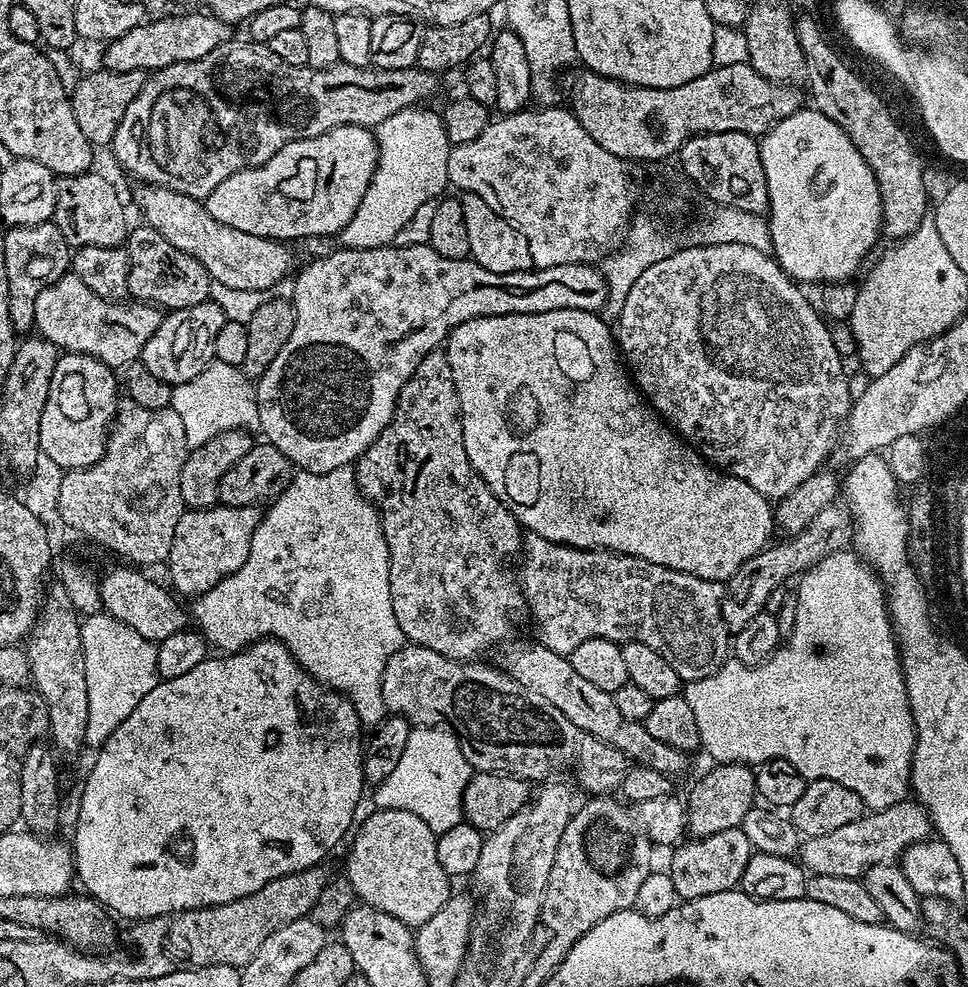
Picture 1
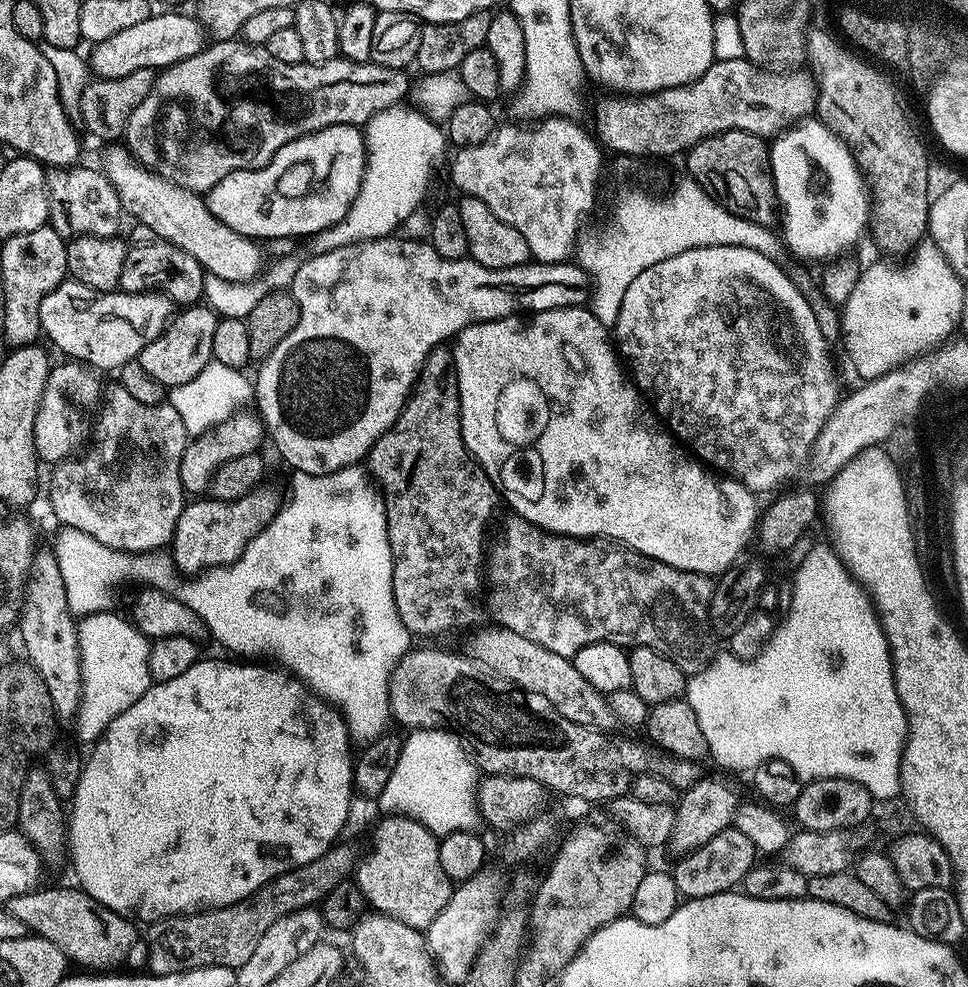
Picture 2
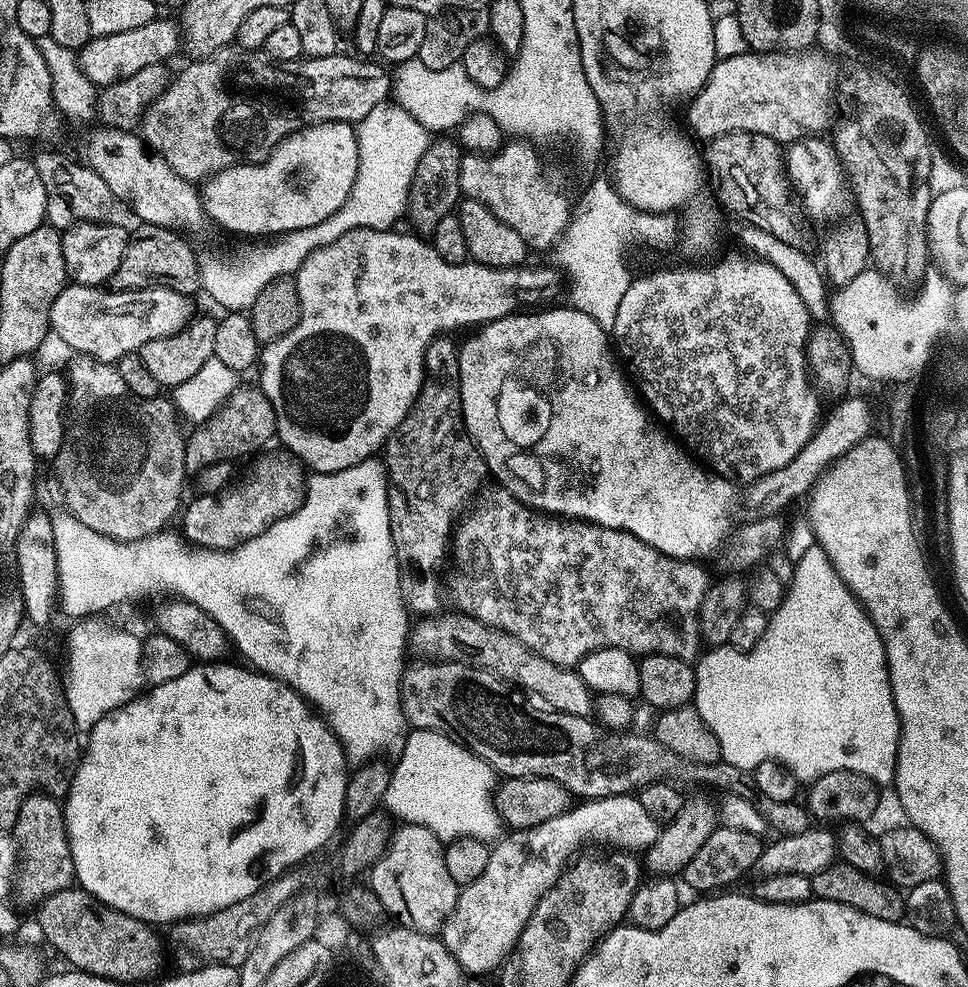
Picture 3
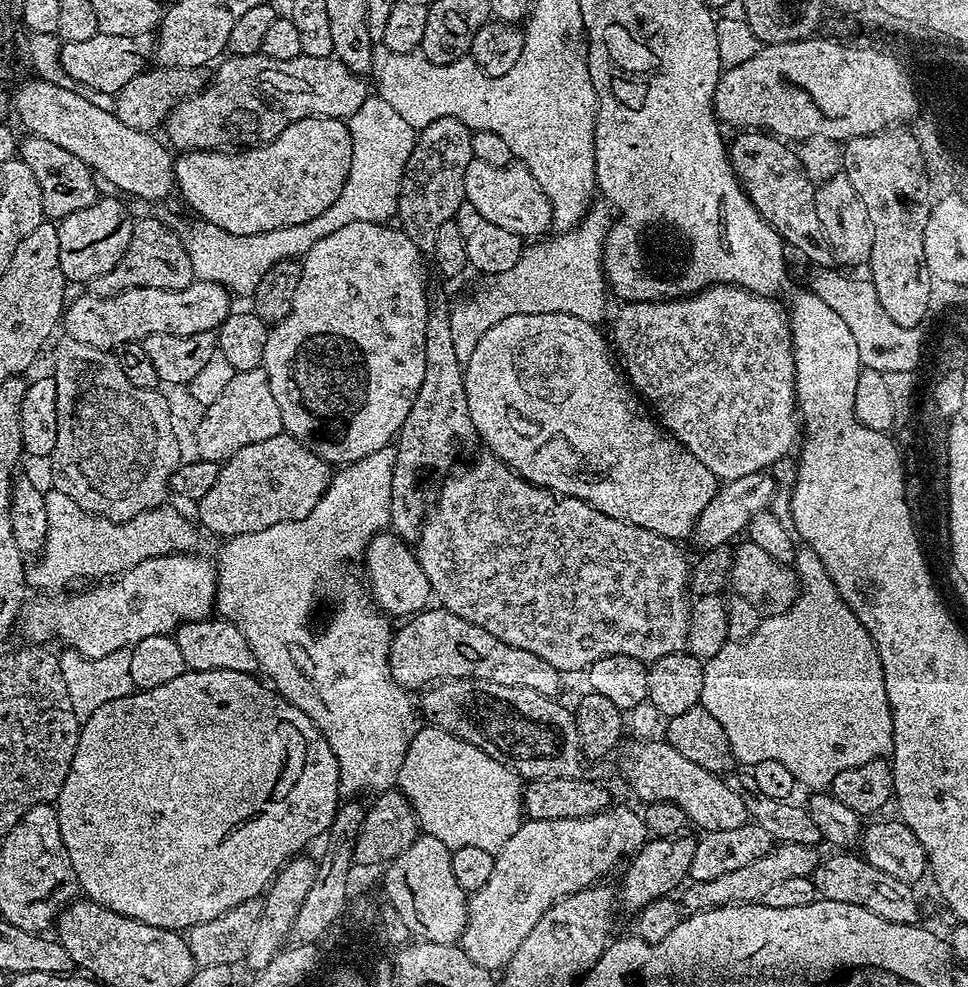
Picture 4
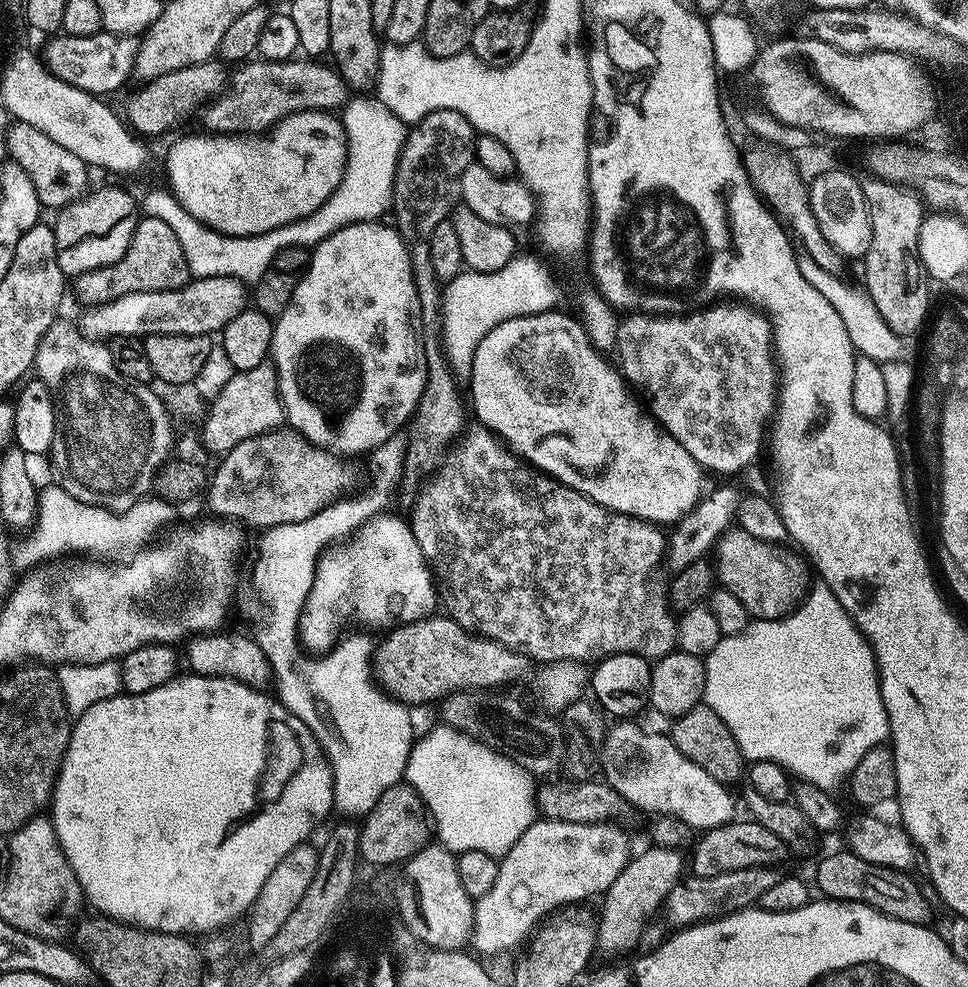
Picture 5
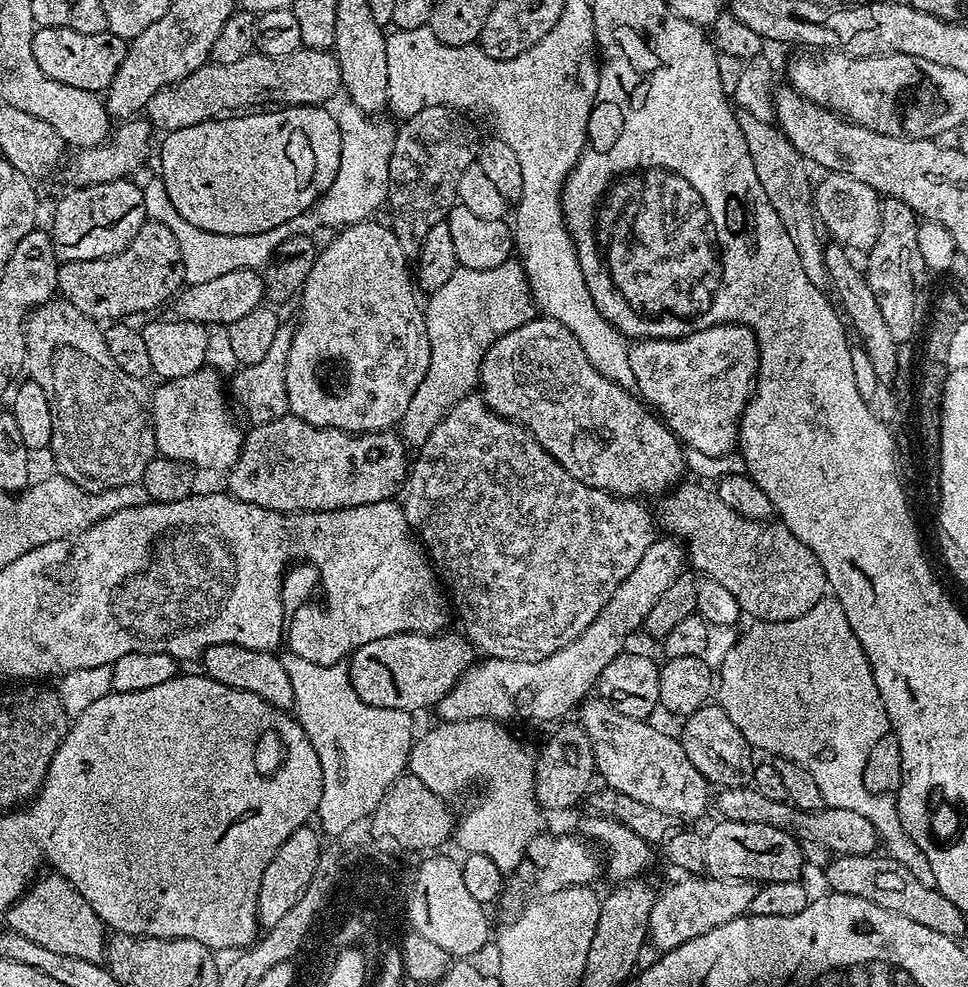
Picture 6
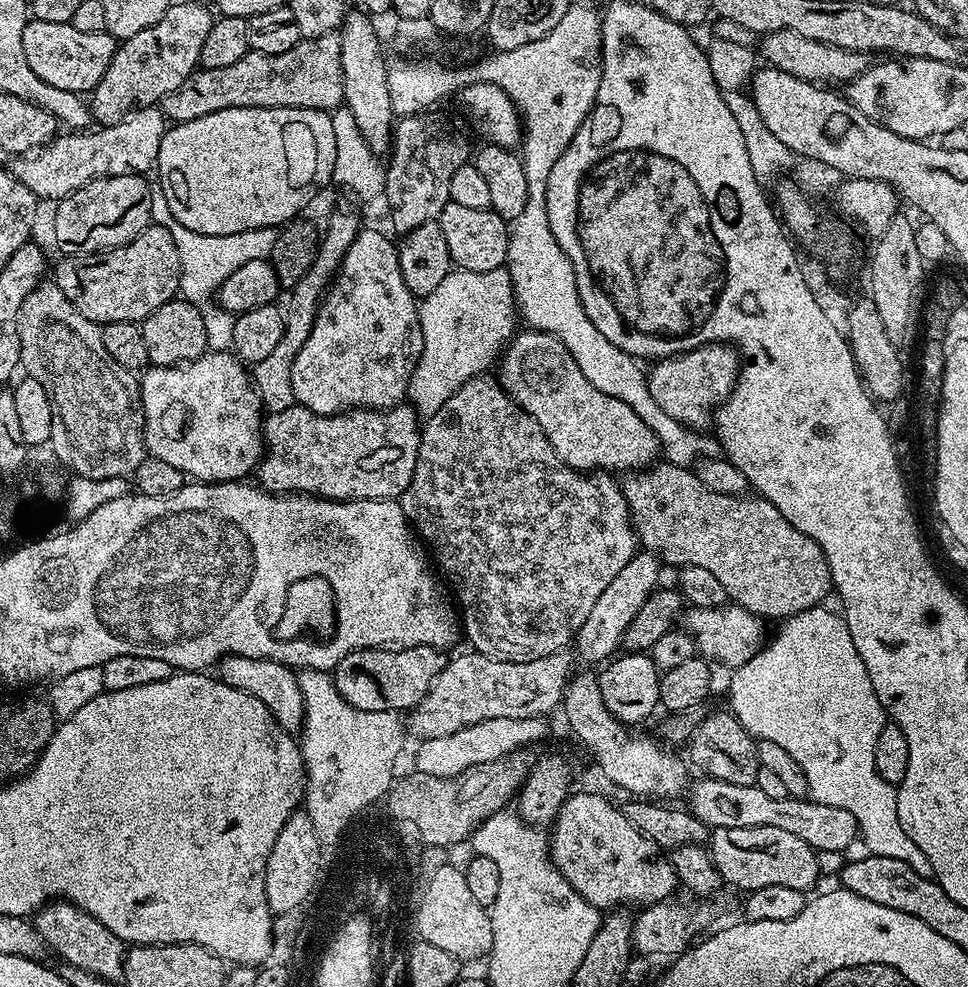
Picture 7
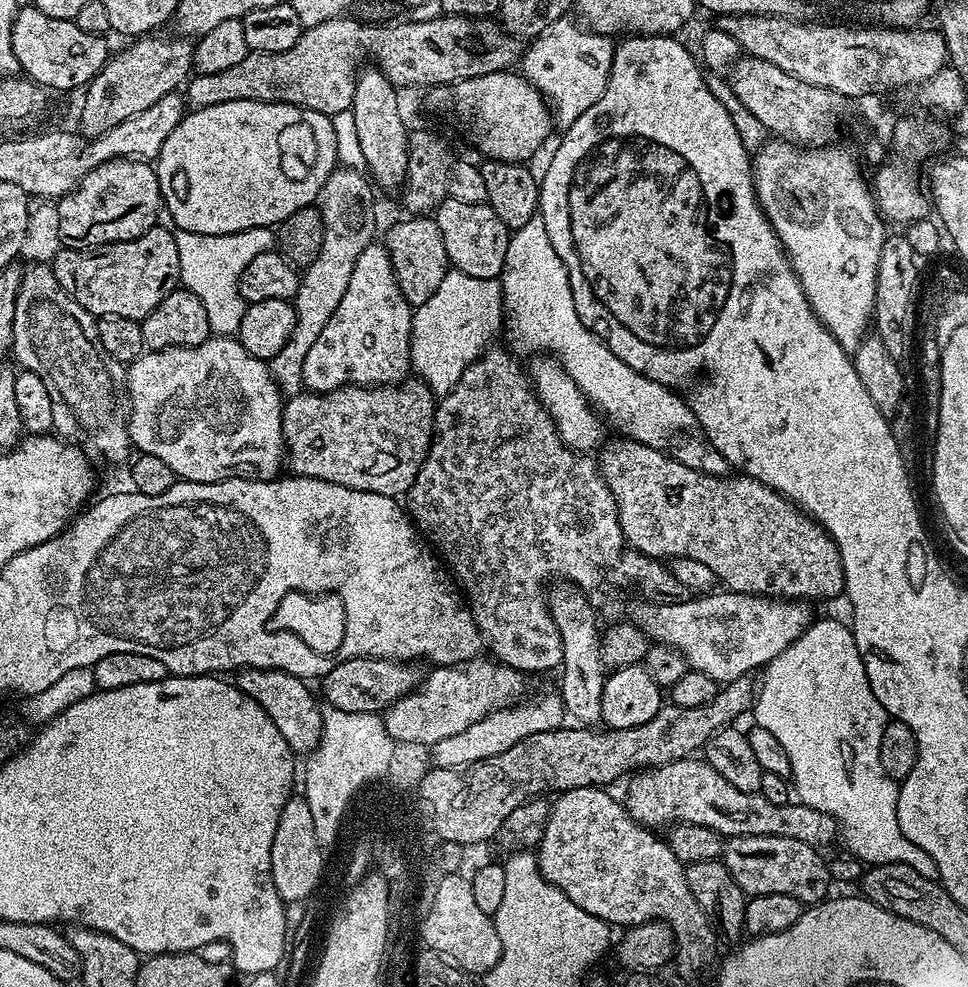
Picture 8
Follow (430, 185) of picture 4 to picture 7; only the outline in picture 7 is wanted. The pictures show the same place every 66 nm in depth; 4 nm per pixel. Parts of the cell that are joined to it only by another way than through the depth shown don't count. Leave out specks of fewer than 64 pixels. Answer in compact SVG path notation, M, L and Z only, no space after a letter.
M434 112L416 113L413 116L401 117L393 129L393 147L389 153L386 169L383 197L391 210L390 218L399 235L405 236L428 221L439 219L441 210L450 202L450 183L454 171L469 161L472 148L467 140L452 130Z

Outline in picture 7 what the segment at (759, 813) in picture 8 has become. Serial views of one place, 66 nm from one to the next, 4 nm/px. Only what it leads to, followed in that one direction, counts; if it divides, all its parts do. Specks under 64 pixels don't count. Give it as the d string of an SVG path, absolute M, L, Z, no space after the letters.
M700 778L690 788L692 804L690 810L707 824L709 829L718 828L749 828L750 826L778 826L778 830L787 830L802 838L817 853L822 851L849 851L852 843L857 843L858 829L854 814L842 810L842 806L826 806L811 798L800 799L787 796L786 798L770 798L763 790L758 790L755 784L750 786L734 786L734 782L722 782L711 778Z

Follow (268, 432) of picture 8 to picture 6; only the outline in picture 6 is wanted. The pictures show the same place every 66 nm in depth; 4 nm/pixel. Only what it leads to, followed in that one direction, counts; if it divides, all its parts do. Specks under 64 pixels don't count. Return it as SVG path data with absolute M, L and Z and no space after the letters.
M205 366L194 374L186 374L186 378L163 381L153 396L151 393L152 429L159 455L181 460L197 470L205 468L220 474L234 466L240 453L242 428L240 432L232 417L226 384L220 380L221 373Z

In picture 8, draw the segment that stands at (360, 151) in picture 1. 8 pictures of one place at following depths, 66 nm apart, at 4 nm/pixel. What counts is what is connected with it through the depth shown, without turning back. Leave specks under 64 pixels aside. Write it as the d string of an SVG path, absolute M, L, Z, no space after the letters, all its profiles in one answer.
M231 100L218 102L218 106L206 106L189 111L180 119L178 126L170 130L170 138L166 138L166 142L160 148L160 155L154 161L156 177L160 183L160 199L166 212L168 208L169 214L172 215L173 222L171 223L181 232L210 234L211 236L234 234L251 228L275 229L286 218L290 218L294 210L302 210L319 201L322 186L326 186L326 178L330 178L330 174L337 166L338 157L332 117L318 114L318 110L306 110L293 104L267 104L261 100Z

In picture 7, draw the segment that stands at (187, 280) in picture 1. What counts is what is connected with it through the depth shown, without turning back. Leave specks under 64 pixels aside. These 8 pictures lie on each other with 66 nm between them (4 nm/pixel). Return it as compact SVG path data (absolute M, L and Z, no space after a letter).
M152 222L121 248L108 248L105 252L91 252L85 256L64 256L56 264L55 284L62 294L70 298L70 302L86 318L101 326L110 322L142 322L158 306L173 299L180 291L180 263L178 262L178 246L174 246L174 238L170 238L170 230L161 224Z

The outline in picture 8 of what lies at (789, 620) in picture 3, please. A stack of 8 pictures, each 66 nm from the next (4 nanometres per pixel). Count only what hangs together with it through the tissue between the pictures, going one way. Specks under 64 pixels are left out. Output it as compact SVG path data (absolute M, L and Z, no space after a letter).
M813 619L812 623L808 625L807 630L793 644L786 646L786 650L782 650L782 654L778 654L778 658L774 658L766 665L762 675L764 677L758 680L758 691L754 696L754 713L756 712L754 720L757 725L770 730L770 733L778 738L779 745L786 750L786 755L792 767L790 780L794 785L795 799L801 804L834 817L838 825L839 839L841 841L844 839L845 846L849 848L847 851L865 865L905 864L914 870L918 870L918 874L922 874L922 878L937 879L934 858L930 858L930 854L926 854L926 850L922 850L922 846L914 846L914 842L910 842L910 838L906 838L906 834L902 834L902 826L898 826L898 794L900 790L897 781L890 779L886 774L886 770L882 766L882 758L880 757L882 730L888 725L890 717L885 712L882 702L878 702L878 698L874 698L874 690L870 690L870 678L866 674L866 666L862 662L862 654L858 654L858 646L852 637L851 627L845 621L843 624L840 620Z

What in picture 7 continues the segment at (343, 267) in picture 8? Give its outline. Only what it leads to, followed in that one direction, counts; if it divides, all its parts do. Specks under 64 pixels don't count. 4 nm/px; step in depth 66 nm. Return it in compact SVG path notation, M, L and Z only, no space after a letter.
M348 208L334 213L328 220L328 229L326 227L323 229L320 249L310 270L306 270L303 278L287 293L288 308L286 307L284 312L282 339L278 341L278 346L274 346L274 351L267 358L262 358L262 362L254 365L250 372L256 393L260 395L261 405L269 413L281 412L296 403L292 381L294 358L298 358L298 350L306 346L306 338L310 338L310 330L314 330L314 318L318 314L320 304L324 301L324 293L335 280L342 258L346 258L346 250L350 250L350 242L358 238L360 231L362 231L362 223L360 224L358 213L351 212Z

